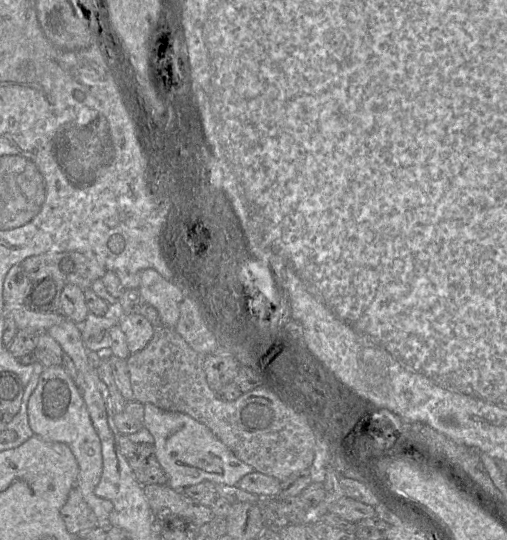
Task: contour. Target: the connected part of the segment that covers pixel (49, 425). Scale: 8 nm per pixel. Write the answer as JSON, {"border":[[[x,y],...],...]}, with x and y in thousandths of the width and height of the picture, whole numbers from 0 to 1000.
{"border":[[[103,676],[87,683],[57,737],[53,767],[57,789],[69,806],[91,817],[122,819],[136,826],[156,863],[150,900],[191,957],[193,969],[211,967],[223,933],[217,926],[197,922],[185,913],[201,876],[197,813],[156,720],[124,680]]]}

